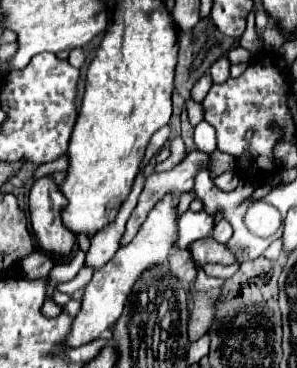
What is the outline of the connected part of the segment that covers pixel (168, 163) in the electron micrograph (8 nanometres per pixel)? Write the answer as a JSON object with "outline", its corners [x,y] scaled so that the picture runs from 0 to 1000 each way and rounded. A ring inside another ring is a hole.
{"outline":[[[606,370],[579,375],[579,380],[572,380],[572,424],[566,424],[552,440],[525,446],[525,451],[519,451],[519,467],[552,467],[552,462],[593,457],[593,451],[626,429],[626,418],[633,418],[633,413],[626,413],[620,380],[613,380]]]}

